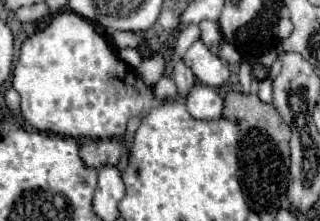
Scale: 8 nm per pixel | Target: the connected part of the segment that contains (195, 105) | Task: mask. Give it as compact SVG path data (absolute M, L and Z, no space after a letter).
M195 82L195 86L187 94L185 106L193 118L217 120L217 118L221 118L223 98L213 88L209 88L201 82Z

